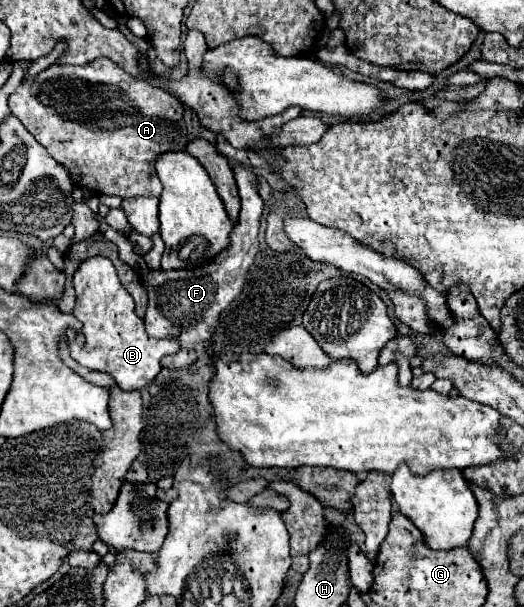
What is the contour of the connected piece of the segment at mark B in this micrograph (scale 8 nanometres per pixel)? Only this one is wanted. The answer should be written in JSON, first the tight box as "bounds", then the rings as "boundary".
{"bounds":[70,255,180,391],"boundary":[[[104,255],[88,257],[80,263],[80,269],[74,273],[74,289],[76,289],[76,307],[74,315],[82,321],[82,333],[86,337],[86,345],[70,345],[72,359],[80,365],[110,373],[118,387],[124,391],[142,389],[148,385],[162,369],[162,357],[180,351],[178,339],[156,339],[150,337],[144,329],[144,319],[134,313],[134,299],[122,287],[112,261]]]}

